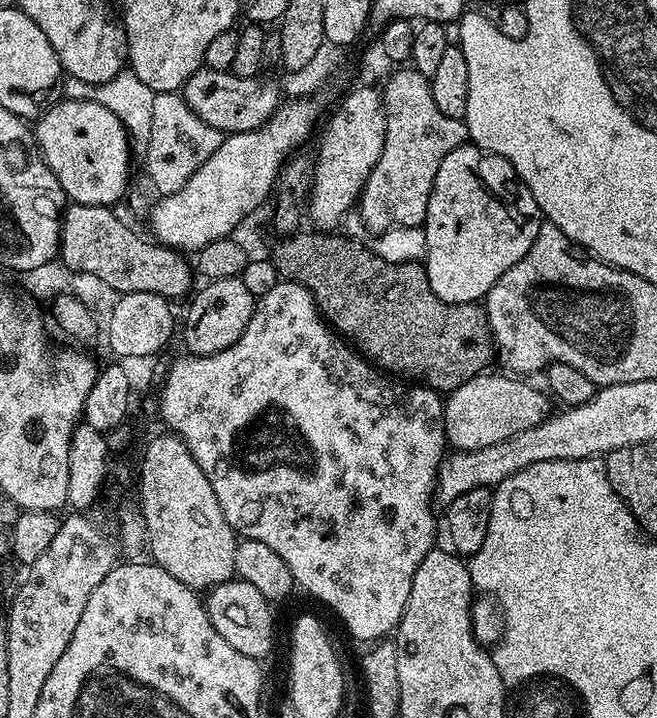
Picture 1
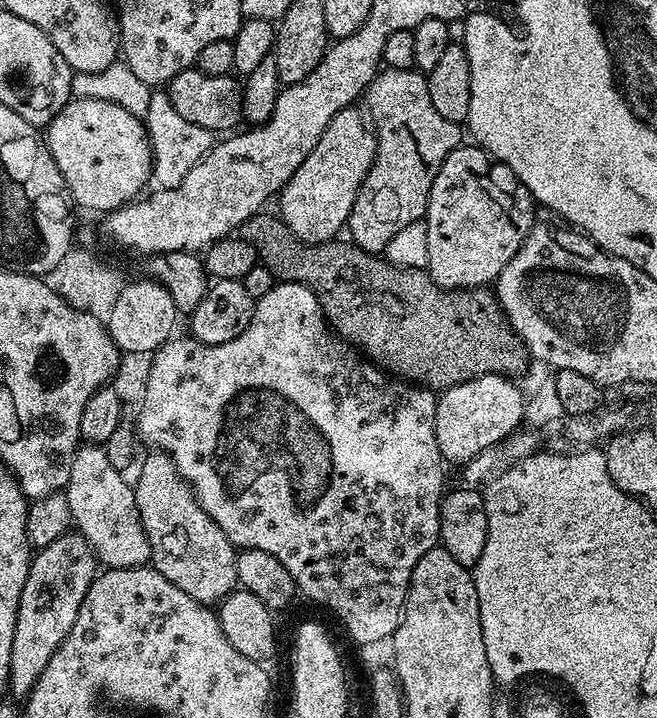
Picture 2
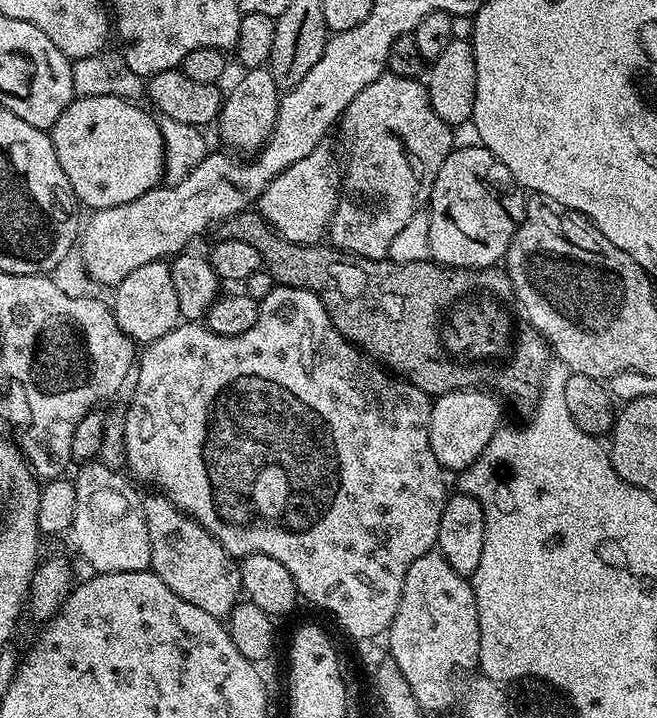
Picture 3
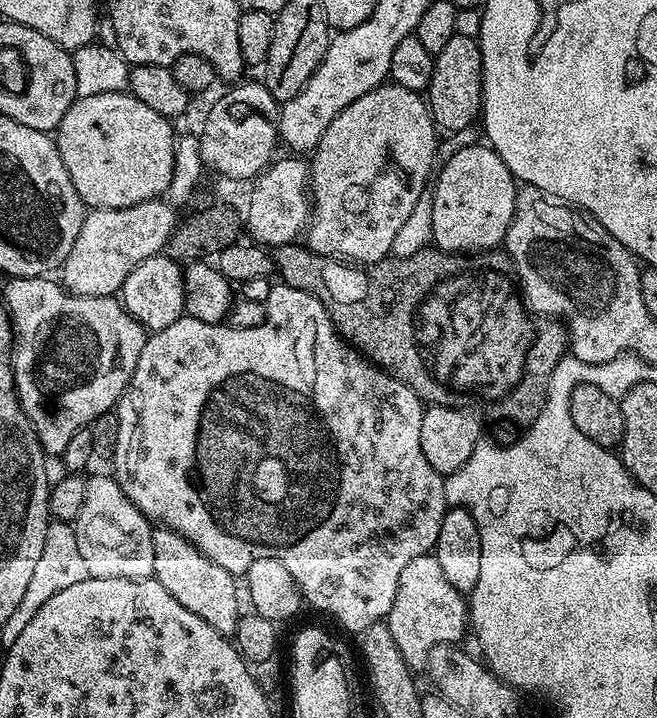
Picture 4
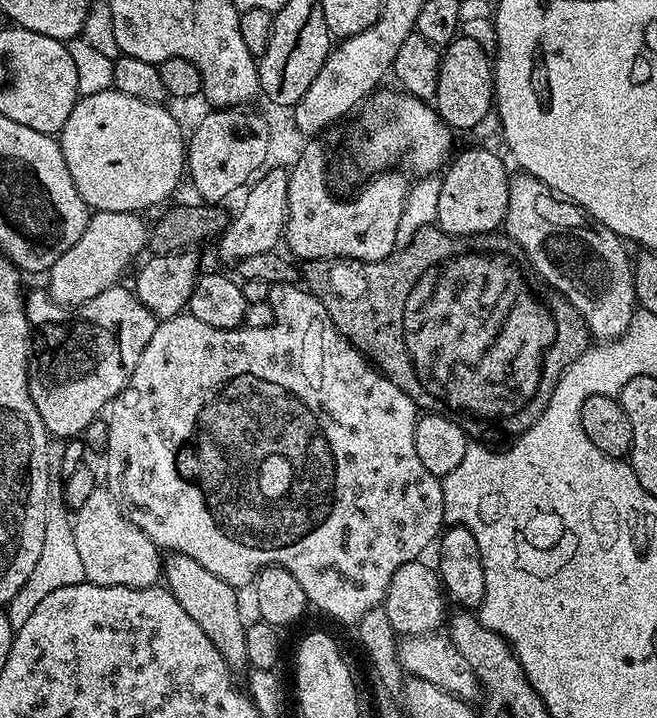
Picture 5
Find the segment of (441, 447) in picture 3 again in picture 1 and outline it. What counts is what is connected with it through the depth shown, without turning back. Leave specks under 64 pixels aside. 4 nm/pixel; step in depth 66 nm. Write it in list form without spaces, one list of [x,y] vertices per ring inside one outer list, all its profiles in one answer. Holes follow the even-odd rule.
[[[512,374],[488,375],[470,378],[447,393],[444,400],[444,434],[453,449],[469,452],[482,450],[482,446],[494,446],[494,442],[502,442],[502,438],[510,438],[522,430],[538,426],[550,415],[549,397],[543,391],[540,393],[534,385],[527,384],[524,381],[527,379]]]

